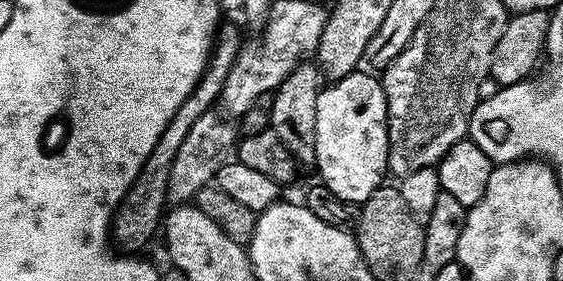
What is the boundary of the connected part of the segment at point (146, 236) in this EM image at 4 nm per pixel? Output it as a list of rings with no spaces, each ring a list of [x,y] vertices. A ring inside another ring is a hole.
[[[227,23],[220,24],[211,51],[210,62],[201,75],[197,87],[191,92],[189,99],[185,99],[185,103],[181,103],[181,107],[177,107],[177,115],[173,115],[173,119],[169,119],[165,131],[161,131],[161,139],[157,139],[153,151],[149,151],[149,159],[145,159],[137,179],[133,179],[129,191],[123,196],[123,202],[116,209],[115,216],[111,218],[110,240],[112,242],[119,241],[118,248],[124,254],[135,255],[143,251],[139,249],[145,248],[160,232],[165,220],[165,210],[169,205],[167,188],[173,159],[177,159],[177,151],[181,151],[181,142],[185,139],[185,135],[189,135],[189,127],[193,127],[193,123],[197,123],[197,119],[201,119],[201,115],[212,112],[225,85],[225,79],[229,79],[229,71],[233,67],[244,41],[245,38],[239,34],[237,26],[227,25]]]

